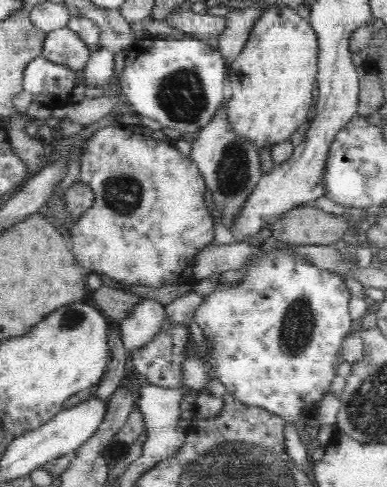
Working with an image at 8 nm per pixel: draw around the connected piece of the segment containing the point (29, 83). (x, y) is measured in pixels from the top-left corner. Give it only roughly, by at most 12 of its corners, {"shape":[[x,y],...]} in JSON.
{"shape":[[43,57],[24,70],[22,88],[47,108],[76,86],[71,68]]}

